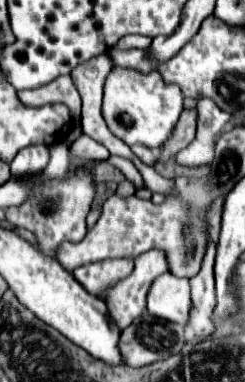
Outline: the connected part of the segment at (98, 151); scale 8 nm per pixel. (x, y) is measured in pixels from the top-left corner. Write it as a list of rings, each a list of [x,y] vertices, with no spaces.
[[[82,134],[82,136],[72,144],[72,154],[82,156],[82,158],[92,158],[92,160],[106,160],[106,158],[110,156],[108,150],[106,150],[100,142],[92,140],[92,138],[86,136],[86,134]]]

